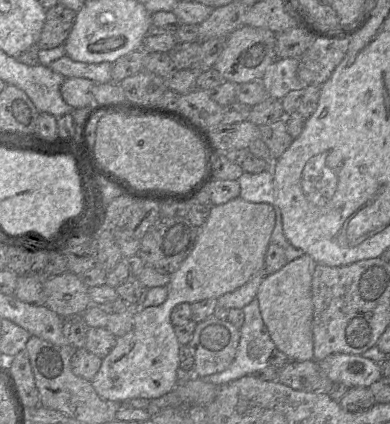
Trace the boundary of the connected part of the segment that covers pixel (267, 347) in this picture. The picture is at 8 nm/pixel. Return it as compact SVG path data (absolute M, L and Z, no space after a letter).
M255 298L242 310L244 323L240 328L236 356L225 370L203 377L206 382L222 386L245 375L253 375L269 364L269 356L276 346L262 319L258 300Z

